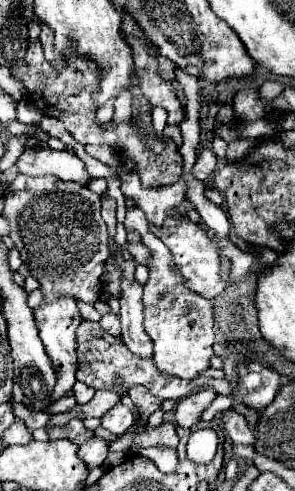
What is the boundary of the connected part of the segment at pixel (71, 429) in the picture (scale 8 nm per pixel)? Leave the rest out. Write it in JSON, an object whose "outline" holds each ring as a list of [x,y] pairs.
{"outline":[[[72,418],[72,420],[70,420],[68,424],[64,424],[64,426],[46,426],[44,430],[48,432],[50,440],[54,440],[54,438],[68,438],[68,440],[72,440],[72,442],[78,444],[78,446],[80,446],[82,442],[86,442],[86,438],[92,436],[92,432],[84,428],[84,424],[82,424],[80,418]]]}

